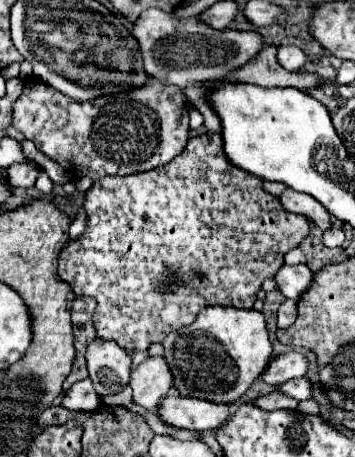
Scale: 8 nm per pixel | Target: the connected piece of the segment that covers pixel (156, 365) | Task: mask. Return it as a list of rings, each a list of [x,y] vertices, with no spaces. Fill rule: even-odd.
[[[148,357],[130,375],[132,401],[144,409],[156,409],[172,387],[172,373],[162,357]]]

